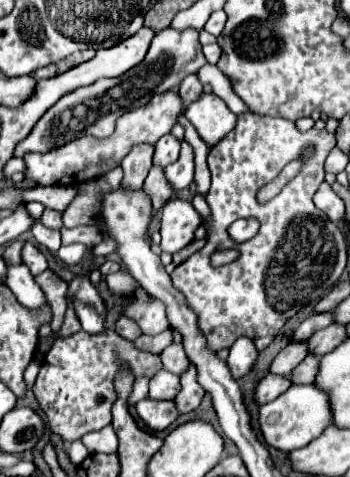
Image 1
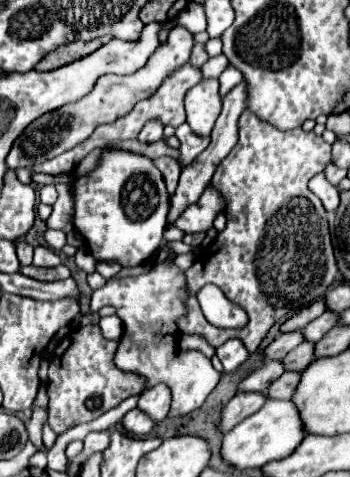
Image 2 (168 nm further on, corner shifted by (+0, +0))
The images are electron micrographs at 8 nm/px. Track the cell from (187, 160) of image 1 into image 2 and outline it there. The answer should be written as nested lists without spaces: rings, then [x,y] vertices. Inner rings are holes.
[[[186,123],[176,127],[174,135],[180,139],[180,159],[178,161],[182,163],[182,167],[192,163],[206,149],[206,145],[210,143],[210,137],[196,135]]]

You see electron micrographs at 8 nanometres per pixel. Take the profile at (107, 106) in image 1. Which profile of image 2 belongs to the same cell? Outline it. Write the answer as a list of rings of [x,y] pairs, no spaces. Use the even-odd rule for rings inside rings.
[[[176,25],[170,35],[166,45],[158,47],[154,51],[154,55],[148,59],[148,63],[132,73],[132,75],[104,75],[96,81],[94,89],[82,97],[76,103],[68,103],[52,113],[46,113],[44,117],[38,117],[36,121],[32,121],[32,125],[28,125],[28,129],[24,129],[24,133],[20,133],[20,137],[14,141],[8,157],[6,157],[6,165],[8,169],[18,169],[18,167],[32,167],[40,161],[52,159],[68,149],[72,149],[74,145],[78,145],[80,141],[88,139],[88,135],[102,123],[112,123],[118,117],[124,117],[138,101],[148,99],[164,81],[164,77],[168,77],[174,69],[178,69],[180,65],[184,65],[190,59],[190,51],[194,45],[194,37],[192,33],[188,33],[188,29],[184,29],[182,25]]]

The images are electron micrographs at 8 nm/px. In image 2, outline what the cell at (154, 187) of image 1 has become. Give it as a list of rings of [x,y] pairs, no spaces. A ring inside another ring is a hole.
[[[158,157],[156,159],[156,167],[162,171],[164,175],[164,181],[166,181],[166,187],[168,187],[168,193],[172,195],[176,191],[176,185],[178,185],[178,177],[180,177],[180,163],[172,157]]]

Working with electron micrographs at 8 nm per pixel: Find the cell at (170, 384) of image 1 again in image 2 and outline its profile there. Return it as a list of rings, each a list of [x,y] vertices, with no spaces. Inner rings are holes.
[[[160,383],[160,385],[148,389],[146,393],[140,395],[138,409],[144,411],[144,413],[148,413],[148,417],[152,421],[160,423],[168,415],[168,411],[170,411],[170,399],[172,399],[170,389]]]

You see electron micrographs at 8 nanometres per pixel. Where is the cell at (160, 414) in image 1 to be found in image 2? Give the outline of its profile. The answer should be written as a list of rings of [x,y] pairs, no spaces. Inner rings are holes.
[[[140,409],[128,411],[128,413],[124,415],[124,419],[122,419],[122,427],[124,427],[128,433],[132,433],[132,435],[148,435],[154,425],[156,425],[156,423],[154,423],[146,413],[142,413]]]

